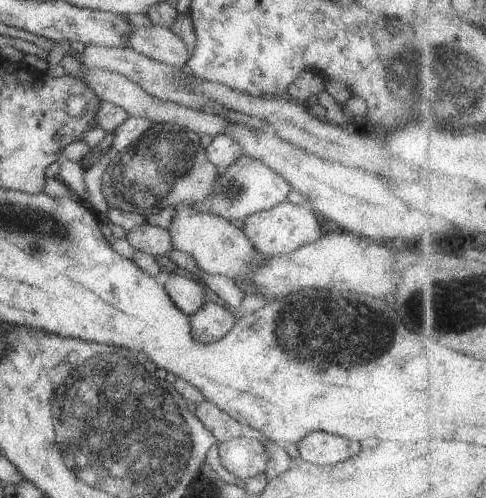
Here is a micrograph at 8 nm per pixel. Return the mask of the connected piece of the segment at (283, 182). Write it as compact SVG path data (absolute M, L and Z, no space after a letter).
M242 155L233 162L213 184L213 192L202 203L192 203L190 206L197 211L211 212L232 221L244 220L255 212L272 208L274 205L286 201L288 192L292 190L291 184L273 168L261 160Z

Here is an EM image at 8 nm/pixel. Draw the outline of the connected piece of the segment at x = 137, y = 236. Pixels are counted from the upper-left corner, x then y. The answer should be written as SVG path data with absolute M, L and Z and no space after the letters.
M142 223L136 225L127 233L128 242L136 251L142 251L153 257L166 255L174 248L171 243L168 228Z

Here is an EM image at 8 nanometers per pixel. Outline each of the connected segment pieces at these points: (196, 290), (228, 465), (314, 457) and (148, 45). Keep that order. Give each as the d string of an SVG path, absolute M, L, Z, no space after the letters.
M175 274L165 283L164 288L188 316L194 314L206 302L204 285L198 280Z
M236 437L218 445L222 466L243 481L267 469L267 450L259 440Z
M310 432L298 442L299 461L312 464L336 464L348 460L360 452L360 444L354 439L332 436L326 432Z
M154 24L135 28L127 36L125 46L173 67L185 68L191 55L186 43L179 36L168 27Z

